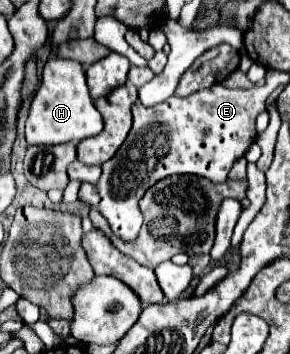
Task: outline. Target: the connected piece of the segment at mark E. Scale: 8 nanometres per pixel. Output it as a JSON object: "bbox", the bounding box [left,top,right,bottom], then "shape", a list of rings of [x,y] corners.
{"bbox":[81,84,273,240],"shape":[[[213,84],[187,98],[171,96],[169,100],[143,106],[135,102],[133,128],[117,154],[103,164],[99,182],[81,186],[81,200],[95,206],[111,224],[113,232],[123,240],[135,240],[143,224],[139,210],[141,196],[161,178],[173,174],[195,174],[211,182],[225,182],[231,166],[239,160],[257,138],[255,118],[267,108],[265,100],[273,88],[231,90],[223,84]]]}

